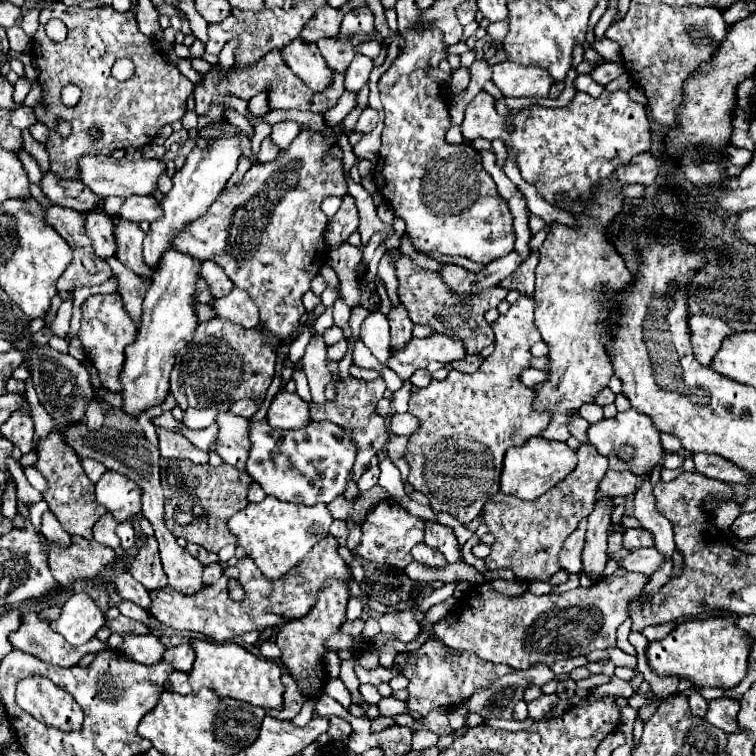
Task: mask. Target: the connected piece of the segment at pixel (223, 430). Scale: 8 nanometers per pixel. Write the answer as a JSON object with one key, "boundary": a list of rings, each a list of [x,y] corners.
{"boundary":[[[228,411],[228,413],[220,413],[216,423],[218,423],[220,433],[218,433],[216,443],[210,445],[210,451],[218,453],[224,463],[236,465],[240,471],[244,471],[248,449],[250,449],[248,419],[236,417],[234,413]]]}

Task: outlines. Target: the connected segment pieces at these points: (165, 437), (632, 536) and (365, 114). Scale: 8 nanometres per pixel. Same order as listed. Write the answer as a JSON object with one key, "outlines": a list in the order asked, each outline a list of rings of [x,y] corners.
{"outlines":[[[[158,427],[156,431],[158,431],[158,439],[160,439],[160,455],[162,457],[166,457],[166,459],[190,459],[192,463],[200,463],[200,465],[208,463],[208,453],[194,447],[180,433],[172,433],[172,431],[166,431],[162,427]]],[[[628,529],[624,531],[622,547],[624,549],[640,549],[640,547],[652,547],[654,545],[654,535],[646,529]]],[[[366,107],[366,109],[362,111],[362,115],[360,115],[360,119],[358,119],[354,131],[356,131],[356,133],[362,133],[362,135],[370,133],[370,131],[376,127],[376,119],[378,119],[378,113],[376,113],[374,109]]]]}

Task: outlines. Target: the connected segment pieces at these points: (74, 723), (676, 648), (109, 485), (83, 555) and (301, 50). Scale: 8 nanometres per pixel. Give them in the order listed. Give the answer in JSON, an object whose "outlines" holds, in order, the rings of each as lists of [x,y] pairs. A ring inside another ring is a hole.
{"outlines":[[[[46,683],[46,693],[34,693],[34,701],[24,701],[22,707],[34,719],[44,725],[56,727],[60,731],[80,731],[82,729],[82,709],[68,697],[60,687]]],[[[708,617],[708,619],[692,619],[686,623],[678,623],[672,633],[664,641],[650,643],[646,649],[650,669],[660,677],[680,677],[690,679],[696,687],[736,687],[748,667],[748,655],[752,641],[732,617]]],[[[106,471],[96,483],[96,501],[104,505],[118,523],[140,513],[140,487],[128,477]]],[[[72,537],[72,545],[68,549],[58,545],[50,547],[48,565],[56,581],[62,587],[68,587],[74,581],[92,579],[114,559],[116,553],[110,547],[104,547],[96,541],[86,541],[82,537]]],[[[302,37],[292,39],[282,49],[282,57],[286,65],[314,91],[324,91],[334,75],[334,71],[326,67],[316,43],[306,43]]]]}

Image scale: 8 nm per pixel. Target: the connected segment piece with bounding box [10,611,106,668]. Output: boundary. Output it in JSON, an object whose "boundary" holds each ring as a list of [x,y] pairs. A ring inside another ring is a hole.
{"boundary":[[[34,611],[24,613],[20,629],[10,635],[10,643],[22,653],[30,653],[40,661],[64,668],[78,665],[84,655],[98,653],[106,647],[106,643],[96,637],[86,645],[72,647],[64,637],[60,637],[60,633],[50,629],[48,621],[40,621]]]}

